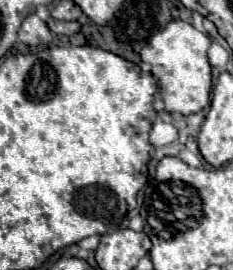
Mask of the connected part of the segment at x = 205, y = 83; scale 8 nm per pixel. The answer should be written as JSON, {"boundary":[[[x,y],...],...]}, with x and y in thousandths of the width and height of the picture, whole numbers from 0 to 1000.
{"boundary":[[[734,78],[708,107],[665,122],[605,181],[605,226],[648,241],[648,278],[674,293],[717,419],[820,426],[897,389],[906,344],[906,241],[888,226],[897,137],[794,78]]]}

